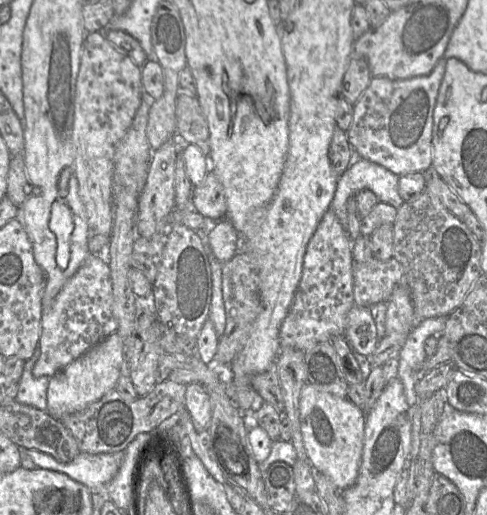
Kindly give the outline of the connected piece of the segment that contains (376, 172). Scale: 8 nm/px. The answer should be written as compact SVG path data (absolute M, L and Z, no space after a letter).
M355 157L348 169L338 177L337 187L330 208L339 222L348 227L347 202L363 189L375 193L377 199L399 209L404 200L398 190L399 176L370 160Z

